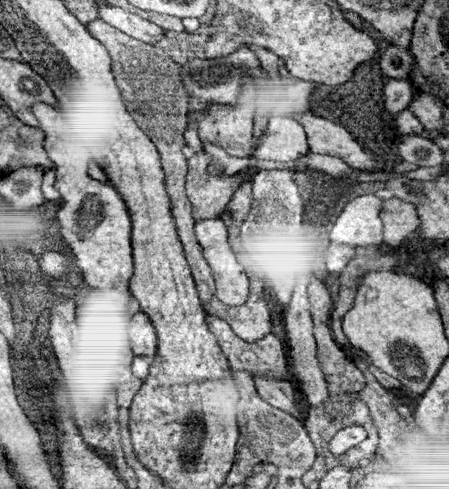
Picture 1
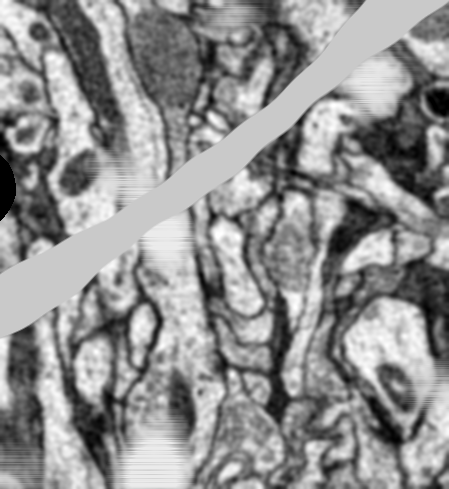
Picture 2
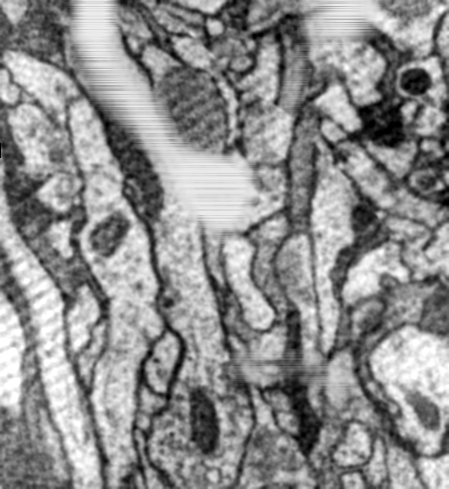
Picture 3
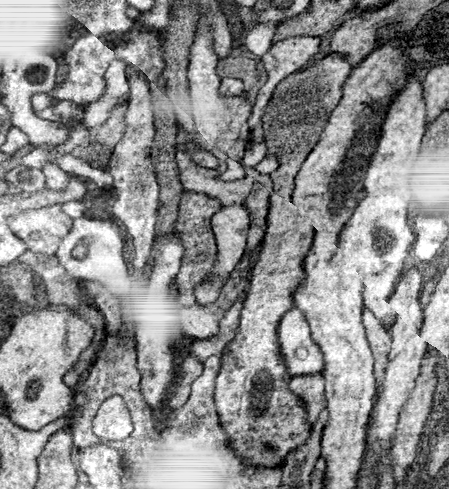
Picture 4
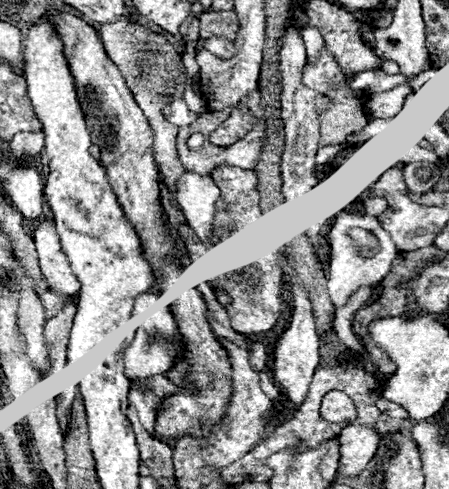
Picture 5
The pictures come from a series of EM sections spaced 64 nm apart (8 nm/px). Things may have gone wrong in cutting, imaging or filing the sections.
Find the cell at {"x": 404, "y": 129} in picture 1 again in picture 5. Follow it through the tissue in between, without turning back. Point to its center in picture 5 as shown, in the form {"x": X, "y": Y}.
{"x": 442, "y": 142}

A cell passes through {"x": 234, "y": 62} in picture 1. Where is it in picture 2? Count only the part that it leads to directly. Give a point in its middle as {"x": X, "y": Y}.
{"x": 231, "y": 58}

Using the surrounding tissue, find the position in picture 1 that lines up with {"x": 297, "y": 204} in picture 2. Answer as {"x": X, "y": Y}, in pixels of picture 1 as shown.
{"x": 271, "y": 184}

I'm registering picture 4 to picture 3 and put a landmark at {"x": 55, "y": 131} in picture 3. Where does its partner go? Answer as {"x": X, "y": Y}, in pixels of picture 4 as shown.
{"x": 435, "y": 135}

